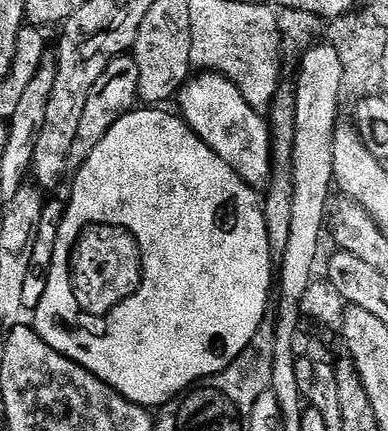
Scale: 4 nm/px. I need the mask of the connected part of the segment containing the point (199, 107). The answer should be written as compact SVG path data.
M202 71L191 76L178 90L176 105L182 108L182 120L212 147L212 151L216 151L216 155L220 155L220 159L224 159L224 163L228 163L228 167L232 167L232 171L236 171L236 175L240 175L240 179L244 179L244 183L269 186L272 176L270 126L263 114L248 107L248 99L240 95L237 85L218 73Z

